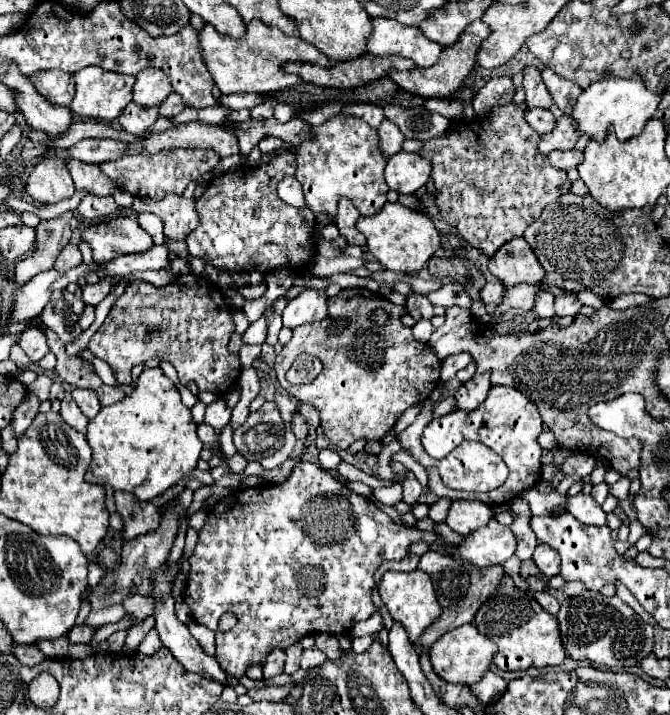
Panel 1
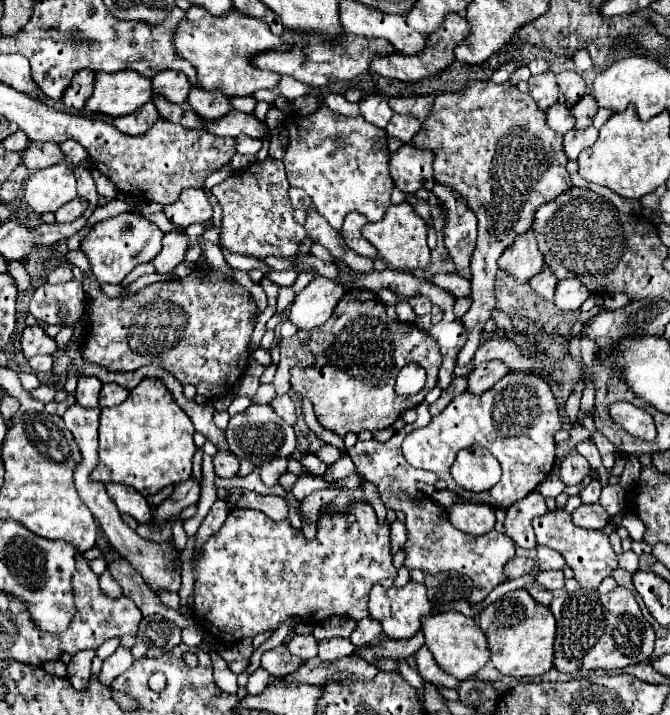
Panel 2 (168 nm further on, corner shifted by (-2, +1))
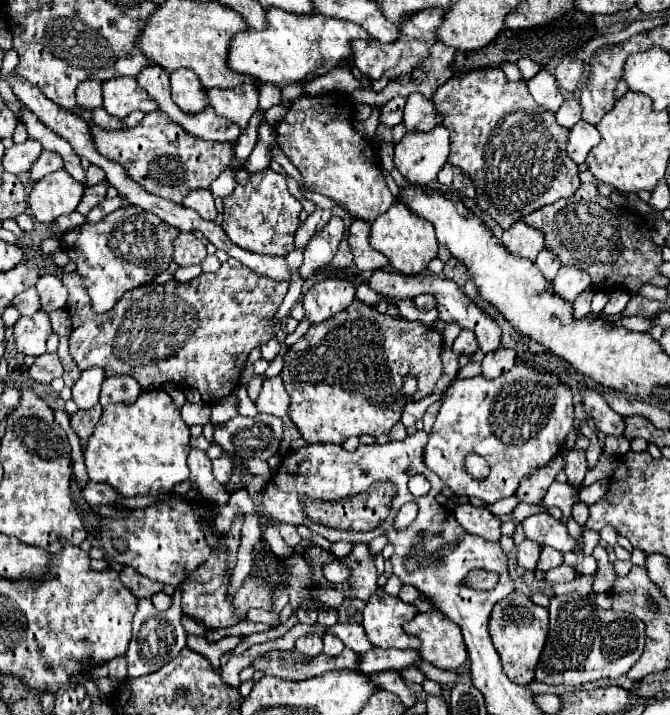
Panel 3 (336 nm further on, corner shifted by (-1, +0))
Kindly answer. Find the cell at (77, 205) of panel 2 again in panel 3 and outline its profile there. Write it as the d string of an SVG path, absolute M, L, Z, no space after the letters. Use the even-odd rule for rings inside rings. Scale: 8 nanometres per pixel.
M101 182L97 186L89 186L85 190L85 194L83 194L83 198L81 198L81 202L79 202L75 212L85 216L93 206L97 206L99 202L103 202L107 198L107 188L109 188L109 182Z

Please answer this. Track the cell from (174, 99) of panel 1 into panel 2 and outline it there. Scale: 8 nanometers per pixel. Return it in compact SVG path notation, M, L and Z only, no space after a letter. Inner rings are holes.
M192 87L190 95L188 95L188 103L206 119L220 119L228 113L234 111L232 107L232 97L224 95L224 93L216 93L216 91L206 91L202 87Z

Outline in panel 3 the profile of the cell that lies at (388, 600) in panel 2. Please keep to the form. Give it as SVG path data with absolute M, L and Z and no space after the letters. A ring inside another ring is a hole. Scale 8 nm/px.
M379 588L363 612L363 628L373 646L379 648L419 648L419 638L403 630L403 622L415 618L419 610L415 604L403 602L399 596L387 594Z

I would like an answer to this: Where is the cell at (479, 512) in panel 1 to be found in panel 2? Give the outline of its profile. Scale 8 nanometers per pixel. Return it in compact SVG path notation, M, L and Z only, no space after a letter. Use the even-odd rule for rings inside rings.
M456 503L448 509L450 521L456 529L468 535L484 535L494 529L494 509L480 503Z

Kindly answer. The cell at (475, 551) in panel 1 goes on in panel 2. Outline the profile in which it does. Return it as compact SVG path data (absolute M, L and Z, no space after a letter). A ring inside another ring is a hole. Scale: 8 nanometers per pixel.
M420 403L416 407L416 411L418 411L416 423L406 425L404 429L396 431L394 437L388 439L386 443L380 443L376 439L358 441L350 449L350 459L356 465L356 475L360 477L360 485L356 489L342 491L332 503L324 503L320 507L320 515L348 513L348 507L352 503L368 503L368 499L364 497L364 491L362 491L362 483L366 483L366 481L374 483L376 489L380 491L380 497L382 497L386 509L406 513L404 525L406 525L406 531L408 531L408 539L402 547L402 551L406 553L404 567L406 569L420 569L420 571L426 571L426 573L458 571L458 573L468 575L474 581L474 587L472 587L472 593L470 593L468 601L470 601L470 605L476 605L476 603L482 603L494 587L508 581L502 571L504 571L504 565L514 557L514 541L508 535L502 535L498 531L490 531L490 533L480 535L480 537L468 537L468 533L460 533L448 521L446 509L440 507L436 501L432 501L430 497L426 497L422 491L416 489L416 481L424 481L428 485L434 485L438 481L436 473L414 469L412 465L408 465L408 461L400 453L400 445L402 445L404 437L408 433L412 433L414 429L426 427L432 419L430 407L426 403Z

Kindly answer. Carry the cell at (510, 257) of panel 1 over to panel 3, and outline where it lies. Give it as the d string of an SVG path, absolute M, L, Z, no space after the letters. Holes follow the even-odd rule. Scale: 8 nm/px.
M517 222L509 230L505 230L501 242L511 254L527 258L531 262L543 250L543 234L539 230L527 226L525 222Z

